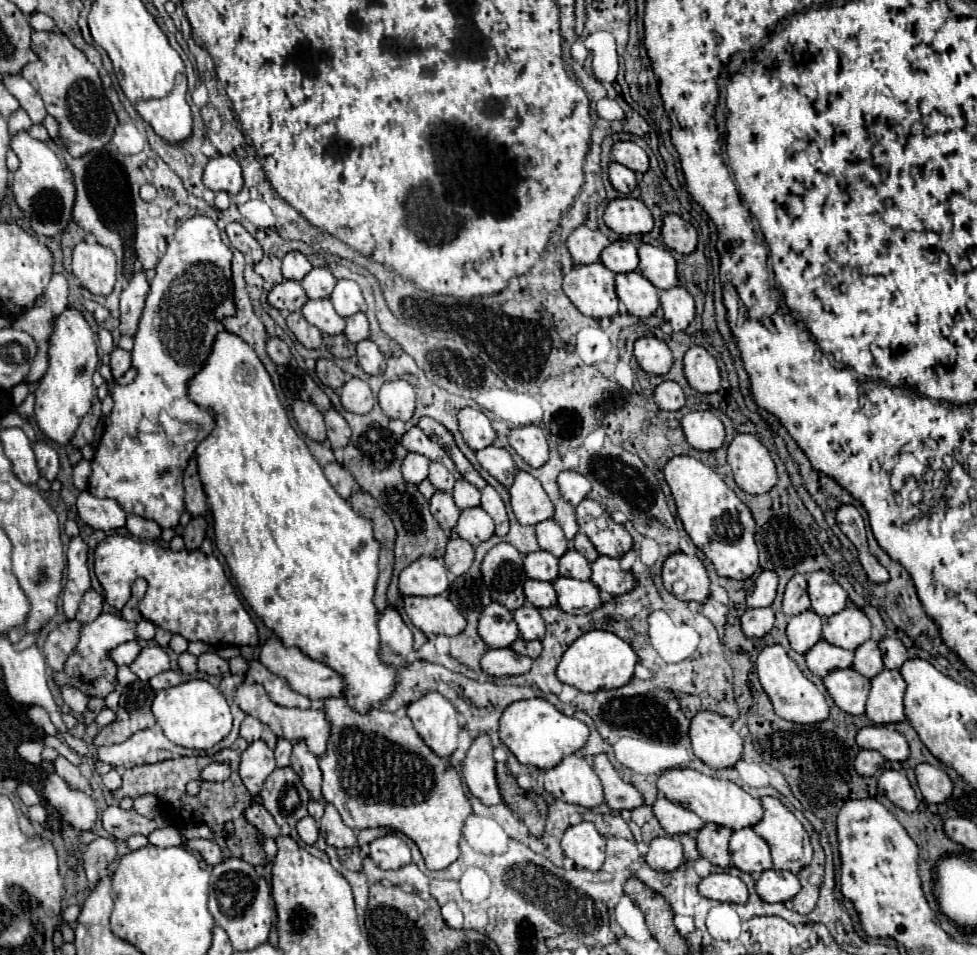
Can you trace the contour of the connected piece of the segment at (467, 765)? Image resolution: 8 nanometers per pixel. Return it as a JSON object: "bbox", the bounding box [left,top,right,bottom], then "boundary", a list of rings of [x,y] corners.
{"bbox":[462,734,502,806],"boundary":[[[482,734],[476,736],[470,744],[464,764],[462,764],[462,776],[474,796],[478,796],[486,806],[502,802],[502,796],[498,792],[496,772],[494,772],[494,746],[490,742],[490,736]]]}

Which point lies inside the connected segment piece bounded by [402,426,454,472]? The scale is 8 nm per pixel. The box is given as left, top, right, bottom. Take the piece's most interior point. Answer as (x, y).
(415, 440)

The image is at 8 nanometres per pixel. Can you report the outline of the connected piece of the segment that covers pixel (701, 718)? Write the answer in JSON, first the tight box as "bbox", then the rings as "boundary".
{"bbox":[690,712,744,770],"boundary":[[[698,712],[692,718],[690,724],[690,740],[692,740],[692,750],[694,754],[710,768],[722,770],[722,768],[732,768],[744,752],[744,740],[742,736],[732,728],[732,722],[716,712]]]}

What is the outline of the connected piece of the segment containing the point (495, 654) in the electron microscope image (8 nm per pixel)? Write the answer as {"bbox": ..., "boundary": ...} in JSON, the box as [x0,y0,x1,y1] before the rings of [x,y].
{"bbox":[480,648,532,676],"boundary":[[[490,648],[480,660],[480,666],[490,676],[516,676],[526,674],[532,666],[528,656],[516,654],[512,648]]]}

